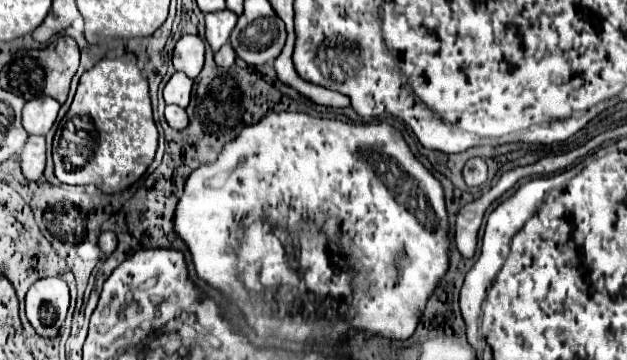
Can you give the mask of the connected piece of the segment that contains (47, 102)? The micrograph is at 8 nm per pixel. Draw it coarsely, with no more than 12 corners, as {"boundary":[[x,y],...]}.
{"boundary":[[38,97],[24,105],[22,125],[28,135],[46,135],[60,103]]}

